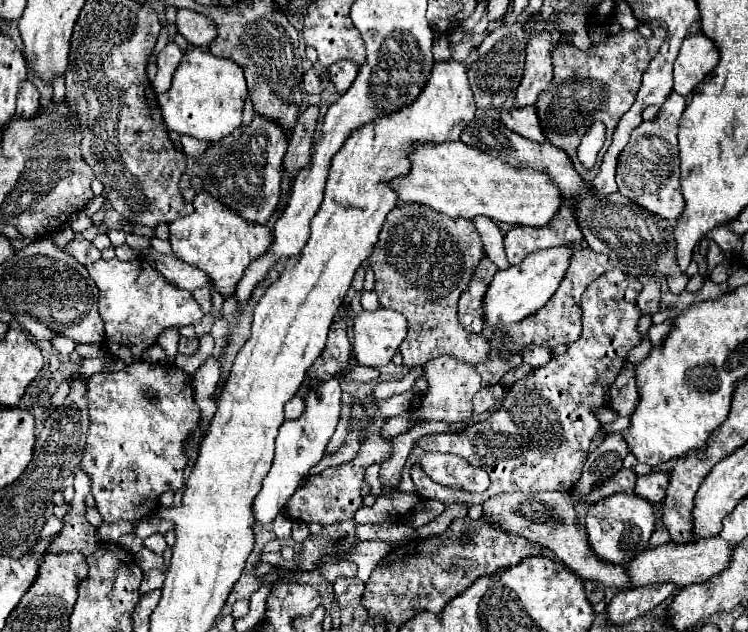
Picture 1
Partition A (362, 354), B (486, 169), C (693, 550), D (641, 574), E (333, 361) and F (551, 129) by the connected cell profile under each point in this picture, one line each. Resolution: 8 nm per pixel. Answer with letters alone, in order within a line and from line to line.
A
B
C D
E
F

